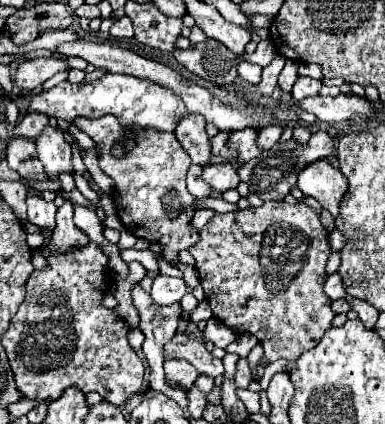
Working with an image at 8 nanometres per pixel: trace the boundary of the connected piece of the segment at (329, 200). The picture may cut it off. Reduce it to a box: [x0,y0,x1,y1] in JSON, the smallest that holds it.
[299,160,347,218]

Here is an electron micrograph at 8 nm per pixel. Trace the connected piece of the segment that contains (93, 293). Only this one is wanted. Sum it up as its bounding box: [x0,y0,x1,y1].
[3,242,145,406]

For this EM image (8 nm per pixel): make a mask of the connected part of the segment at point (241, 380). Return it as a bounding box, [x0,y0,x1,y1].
[235,358,251,388]

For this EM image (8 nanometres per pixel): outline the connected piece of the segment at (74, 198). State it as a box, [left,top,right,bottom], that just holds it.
[59,188,95,210]

